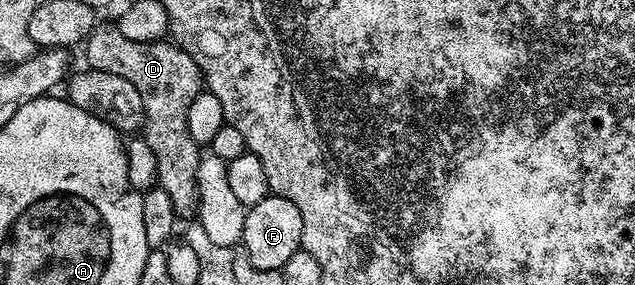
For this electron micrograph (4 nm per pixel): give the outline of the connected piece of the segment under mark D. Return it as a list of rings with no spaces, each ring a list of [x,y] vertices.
[[[113,25],[94,27],[83,44],[83,50],[84,62],[90,68],[119,74],[138,89],[145,110],[143,137],[155,153],[157,186],[171,197],[178,220],[192,220],[199,205],[197,174],[203,151],[191,137],[191,129],[187,129],[187,109],[191,109],[191,101],[195,101],[203,89],[199,65],[195,65],[192,57],[172,41],[130,41]]]

